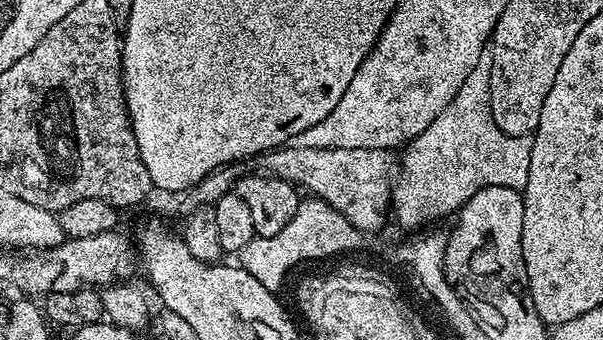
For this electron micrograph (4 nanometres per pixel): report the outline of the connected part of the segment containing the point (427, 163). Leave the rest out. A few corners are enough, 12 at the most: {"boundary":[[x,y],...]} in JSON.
{"boundary":[[491,53],[403,147],[390,214],[408,232],[487,186],[523,192],[532,138],[490,112]]}

